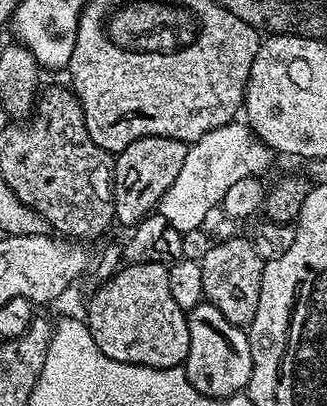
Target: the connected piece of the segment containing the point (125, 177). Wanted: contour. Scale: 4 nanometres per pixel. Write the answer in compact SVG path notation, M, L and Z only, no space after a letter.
M144 137L140 141L132 141L123 151L117 152L114 160L114 218L120 224L133 225L145 219L157 208L158 202L168 193L172 181L180 177L180 169L184 165L187 144L181 143L179 139L172 137Z

